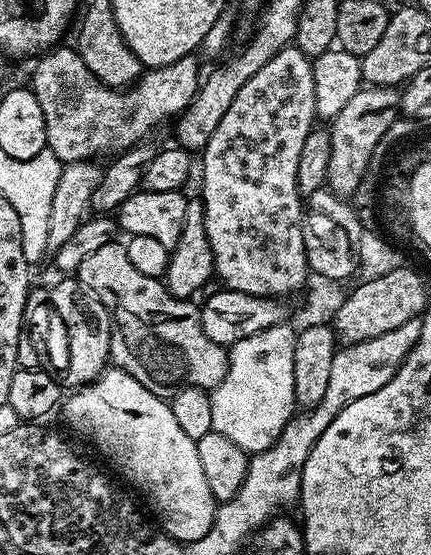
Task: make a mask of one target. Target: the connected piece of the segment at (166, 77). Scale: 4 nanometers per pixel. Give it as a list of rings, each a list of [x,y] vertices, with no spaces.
[[[57,46],[37,58],[38,63],[32,73],[31,88],[40,99],[40,108],[44,110],[44,127],[46,128],[46,149],[57,160],[63,163],[89,161],[100,159],[104,155],[115,159],[126,153],[135,145],[145,142],[146,137],[161,121],[177,118],[192,103],[198,94],[200,73],[198,77],[197,56],[191,55],[184,59],[176,59],[176,63],[165,65],[159,69],[146,69],[133,85],[113,89],[105,85],[92,71],[88,71],[88,63],[80,59],[75,48]]]

